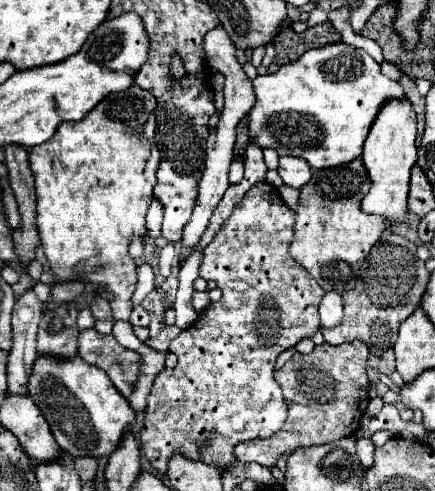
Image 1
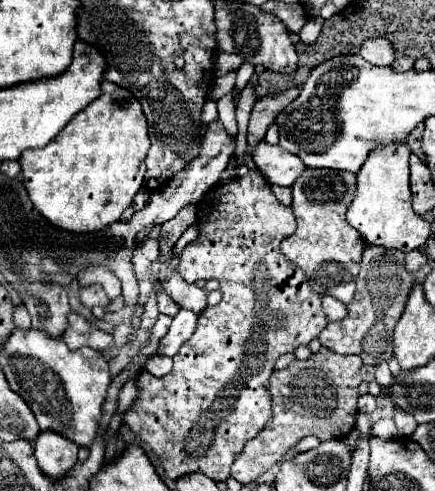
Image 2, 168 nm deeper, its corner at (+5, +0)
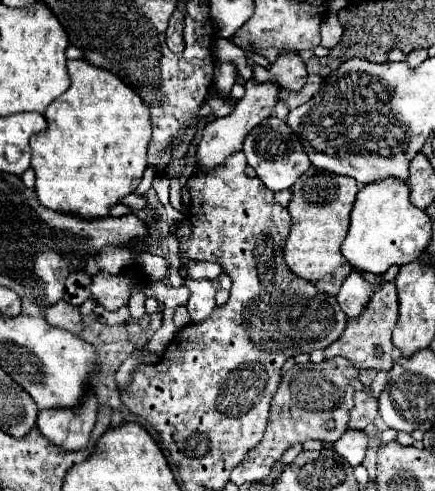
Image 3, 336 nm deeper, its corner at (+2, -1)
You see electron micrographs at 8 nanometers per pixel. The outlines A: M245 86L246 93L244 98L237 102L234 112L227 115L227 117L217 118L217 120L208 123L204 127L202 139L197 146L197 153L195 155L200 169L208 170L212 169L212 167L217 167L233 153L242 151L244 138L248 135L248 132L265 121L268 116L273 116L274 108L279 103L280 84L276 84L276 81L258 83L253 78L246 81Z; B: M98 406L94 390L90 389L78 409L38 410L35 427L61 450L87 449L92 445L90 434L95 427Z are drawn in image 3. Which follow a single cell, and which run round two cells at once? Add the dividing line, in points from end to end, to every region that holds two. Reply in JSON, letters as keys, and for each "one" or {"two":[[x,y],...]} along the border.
{"A":"one","B":"one"}

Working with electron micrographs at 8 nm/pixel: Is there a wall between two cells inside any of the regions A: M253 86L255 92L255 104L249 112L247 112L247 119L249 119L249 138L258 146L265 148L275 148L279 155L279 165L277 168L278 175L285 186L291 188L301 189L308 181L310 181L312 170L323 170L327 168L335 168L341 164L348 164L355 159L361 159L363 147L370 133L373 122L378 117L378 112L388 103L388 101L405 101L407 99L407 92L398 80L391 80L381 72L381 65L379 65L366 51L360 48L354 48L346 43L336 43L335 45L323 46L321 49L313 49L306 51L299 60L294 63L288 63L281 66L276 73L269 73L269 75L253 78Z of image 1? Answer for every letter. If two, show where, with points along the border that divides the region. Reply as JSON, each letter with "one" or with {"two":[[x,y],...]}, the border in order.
{"A":{"two":[[279,155],[301,157],[312,169]]}}

